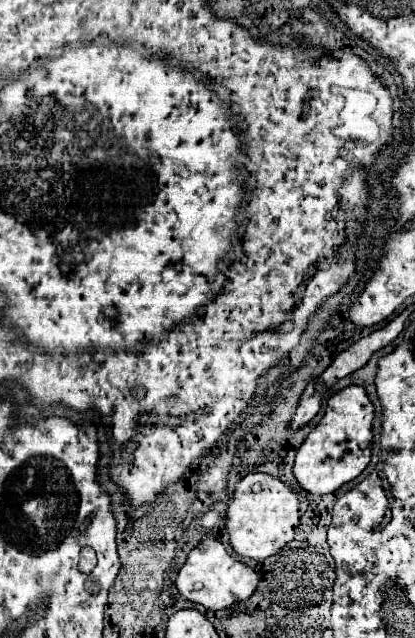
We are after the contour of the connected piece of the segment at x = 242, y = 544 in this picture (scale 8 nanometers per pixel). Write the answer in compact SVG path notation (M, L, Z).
M251 473L237 483L233 501L227 507L225 515L229 543L237 555L263 561L273 553L281 551L293 539L297 525L299 525L297 495L277 477L271 477L267 473Z

